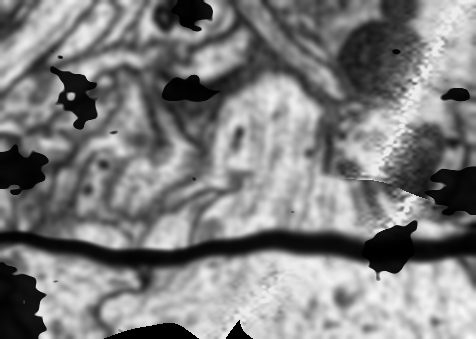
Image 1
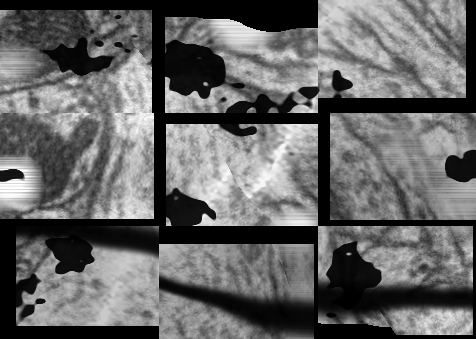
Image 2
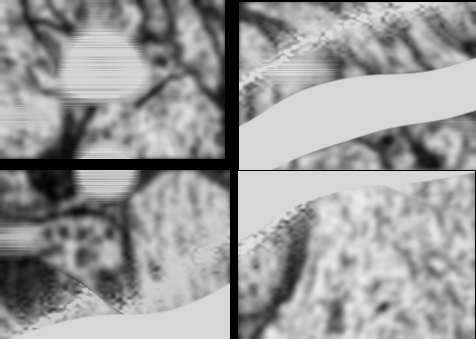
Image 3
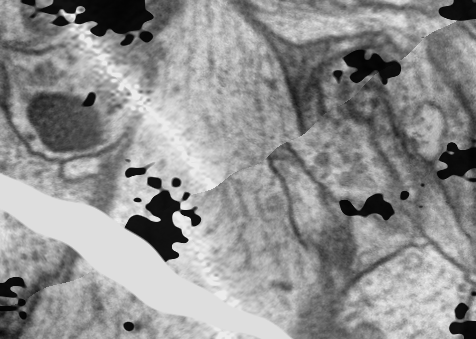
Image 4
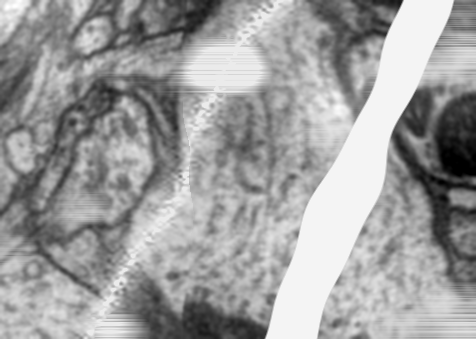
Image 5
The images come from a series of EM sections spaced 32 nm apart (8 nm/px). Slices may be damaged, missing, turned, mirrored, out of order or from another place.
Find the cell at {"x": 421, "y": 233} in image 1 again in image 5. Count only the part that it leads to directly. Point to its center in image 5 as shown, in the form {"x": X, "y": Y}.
{"x": 467, "y": 199}

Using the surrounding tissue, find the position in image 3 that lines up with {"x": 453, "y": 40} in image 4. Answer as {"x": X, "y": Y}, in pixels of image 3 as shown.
{"x": 441, "y": 54}

